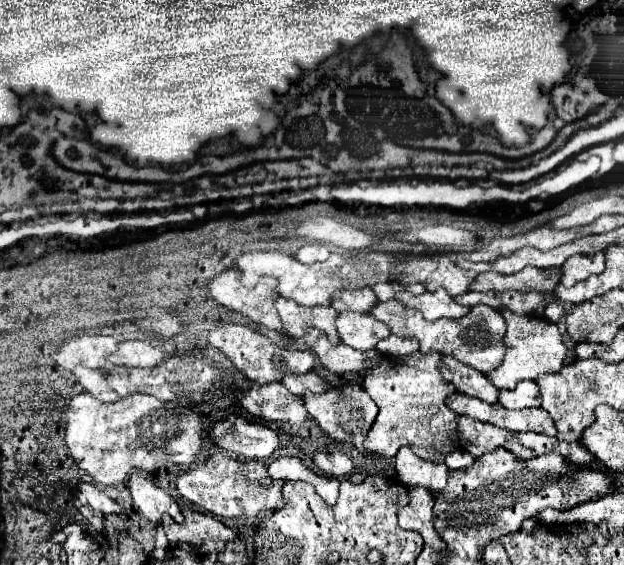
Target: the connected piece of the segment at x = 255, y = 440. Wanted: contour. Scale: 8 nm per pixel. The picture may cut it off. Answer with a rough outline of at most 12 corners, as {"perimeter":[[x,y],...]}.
{"perimeter":[[231,415],[209,437],[235,457],[261,461],[279,449],[279,433],[265,423],[239,425]]}

